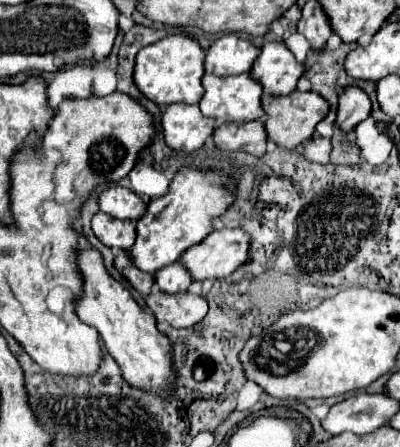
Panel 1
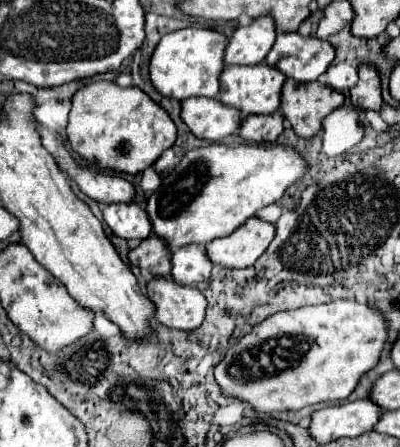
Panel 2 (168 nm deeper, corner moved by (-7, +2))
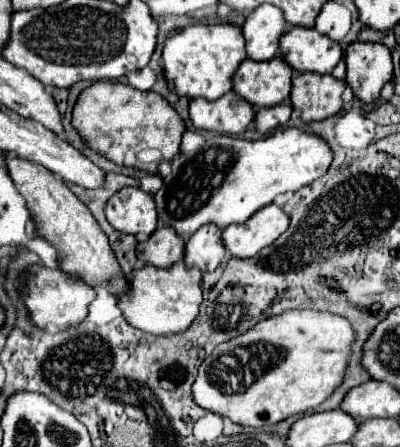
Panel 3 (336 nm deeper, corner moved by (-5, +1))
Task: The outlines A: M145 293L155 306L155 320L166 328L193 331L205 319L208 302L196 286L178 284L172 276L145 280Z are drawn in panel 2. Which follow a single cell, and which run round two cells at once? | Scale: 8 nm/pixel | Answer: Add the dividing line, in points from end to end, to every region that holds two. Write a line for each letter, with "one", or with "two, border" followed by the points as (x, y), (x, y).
A: one

